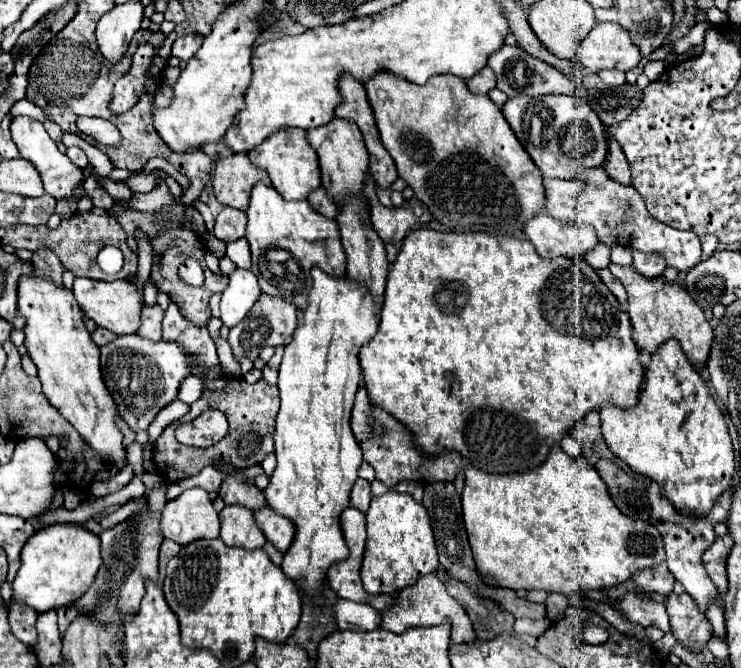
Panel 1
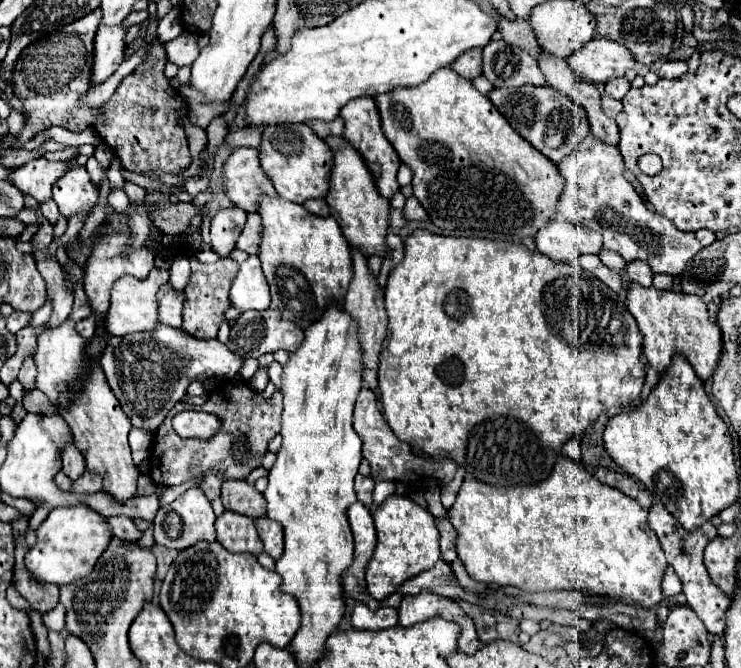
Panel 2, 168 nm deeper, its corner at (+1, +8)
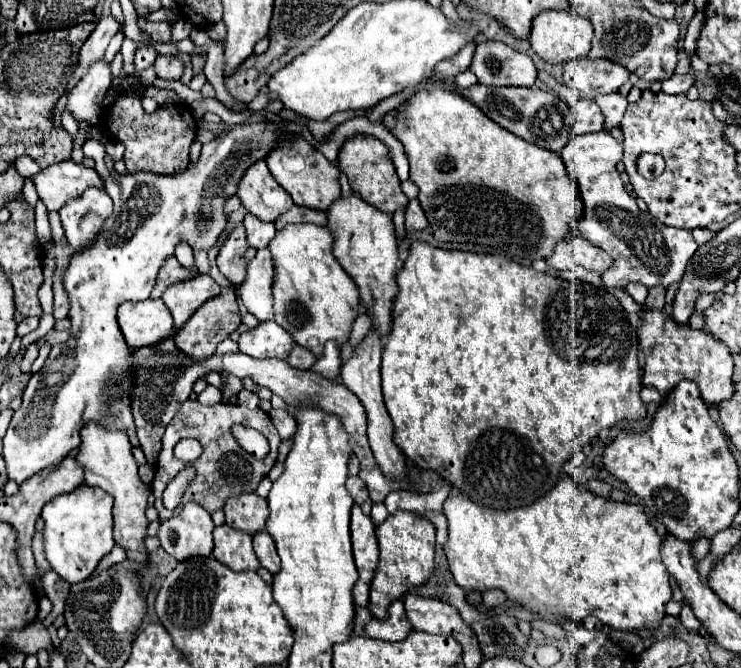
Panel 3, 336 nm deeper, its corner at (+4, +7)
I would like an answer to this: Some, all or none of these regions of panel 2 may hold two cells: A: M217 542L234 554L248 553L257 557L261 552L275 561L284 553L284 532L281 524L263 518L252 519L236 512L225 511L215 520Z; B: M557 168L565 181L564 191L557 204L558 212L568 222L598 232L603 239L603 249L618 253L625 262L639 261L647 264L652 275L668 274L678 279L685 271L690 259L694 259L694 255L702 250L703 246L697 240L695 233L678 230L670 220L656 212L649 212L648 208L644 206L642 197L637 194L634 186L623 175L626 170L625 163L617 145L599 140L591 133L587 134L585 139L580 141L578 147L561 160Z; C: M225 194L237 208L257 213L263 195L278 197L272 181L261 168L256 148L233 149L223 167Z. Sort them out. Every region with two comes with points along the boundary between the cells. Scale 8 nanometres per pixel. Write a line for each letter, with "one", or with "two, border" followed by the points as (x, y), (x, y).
A: two, border (254, 519), (255, 530), (262, 543), (263, 551)
B: one
C: one

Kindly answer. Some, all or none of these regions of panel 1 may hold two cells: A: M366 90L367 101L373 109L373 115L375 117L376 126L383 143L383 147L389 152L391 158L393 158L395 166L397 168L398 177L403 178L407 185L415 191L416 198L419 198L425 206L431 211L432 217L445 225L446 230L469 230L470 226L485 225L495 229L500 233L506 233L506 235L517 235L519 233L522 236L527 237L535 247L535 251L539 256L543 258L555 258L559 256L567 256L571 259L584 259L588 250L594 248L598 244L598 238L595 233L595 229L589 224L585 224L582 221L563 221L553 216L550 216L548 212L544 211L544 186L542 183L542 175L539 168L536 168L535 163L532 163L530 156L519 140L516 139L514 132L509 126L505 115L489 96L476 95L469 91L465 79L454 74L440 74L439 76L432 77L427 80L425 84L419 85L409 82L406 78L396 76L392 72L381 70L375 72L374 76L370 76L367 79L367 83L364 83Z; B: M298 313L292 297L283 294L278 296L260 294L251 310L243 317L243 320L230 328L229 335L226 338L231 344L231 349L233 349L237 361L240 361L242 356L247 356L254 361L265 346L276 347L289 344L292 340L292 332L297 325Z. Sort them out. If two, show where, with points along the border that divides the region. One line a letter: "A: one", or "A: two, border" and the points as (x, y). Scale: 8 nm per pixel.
A: two, border (543, 211), (539, 210), (536, 212), (522, 226), (521, 232)
B: one

